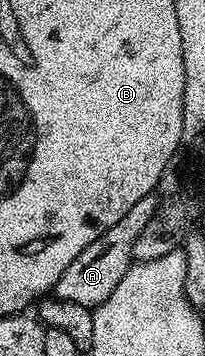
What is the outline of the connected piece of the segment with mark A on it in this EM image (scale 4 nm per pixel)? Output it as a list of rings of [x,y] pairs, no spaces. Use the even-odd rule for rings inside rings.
[[[156,193],[143,196],[143,200],[139,200],[125,213],[123,220],[119,220],[112,228],[107,228],[107,232],[103,232],[103,236],[99,236],[99,240],[95,240],[90,246],[83,248],[83,252],[79,252],[79,256],[75,256],[75,260],[71,260],[71,264],[67,264],[67,272],[63,272],[63,276],[59,276],[55,287],[56,297],[67,300],[71,304],[83,304],[90,308],[103,304],[103,300],[107,300],[107,296],[111,296],[111,292],[115,292],[119,280],[123,280],[123,276],[133,265],[135,240],[143,232],[143,228],[147,228],[147,220],[151,220],[151,216],[155,216],[158,201]]]

